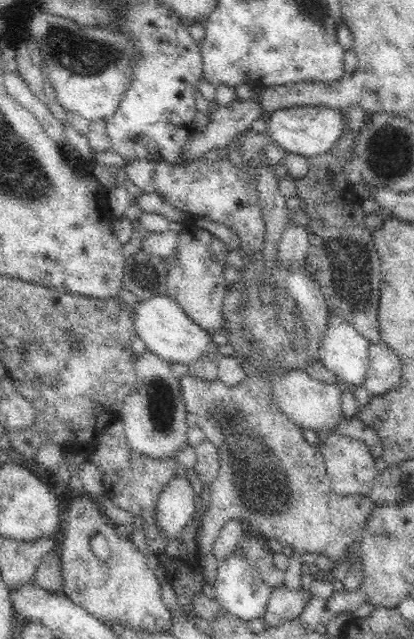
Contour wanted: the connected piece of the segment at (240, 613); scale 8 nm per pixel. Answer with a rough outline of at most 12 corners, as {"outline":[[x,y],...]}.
{"outline":[[235,550],[214,583],[221,610],[243,622],[267,614],[271,591]]}

